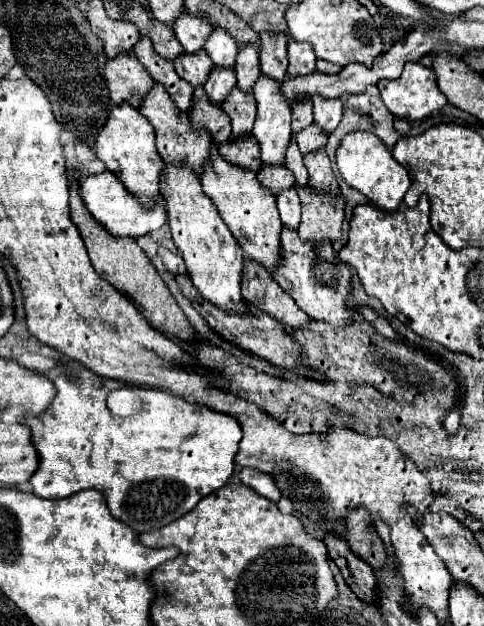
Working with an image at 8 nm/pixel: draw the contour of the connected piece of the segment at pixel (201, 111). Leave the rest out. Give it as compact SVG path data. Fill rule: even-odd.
M203 86L195 88L193 92L193 108L189 110L189 120L193 126L207 128L217 144L231 138L229 116L225 116L223 108L217 108L215 104L209 104L209 100L205 100Z

